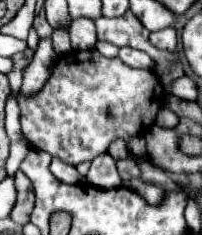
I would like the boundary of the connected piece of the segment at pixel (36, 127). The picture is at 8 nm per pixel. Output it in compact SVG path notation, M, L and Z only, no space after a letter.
M71 50L69 54L59 56L55 60L49 80L37 94L19 100L21 132L31 142L31 146L51 154L53 158L57 156L63 162L77 166L107 152L109 144L115 138L127 140L139 134L145 126L151 126L163 102L165 102L163 86L151 70L129 68L127 64L119 62L119 58L105 58L97 50Z

